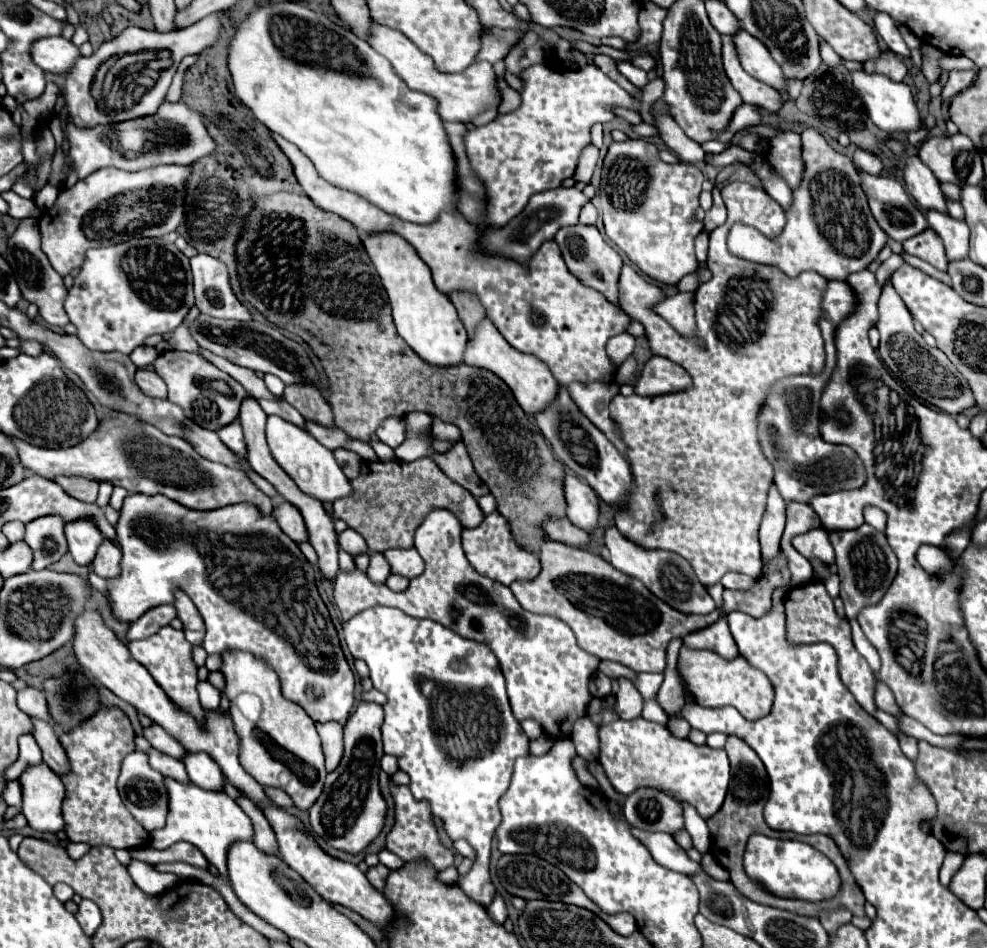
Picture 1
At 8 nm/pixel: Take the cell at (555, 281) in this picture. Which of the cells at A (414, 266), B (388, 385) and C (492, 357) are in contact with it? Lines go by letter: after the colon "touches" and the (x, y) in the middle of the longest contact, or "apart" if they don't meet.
A: touches (416, 253)
B: touches (335, 214)
C: touches (523, 352)

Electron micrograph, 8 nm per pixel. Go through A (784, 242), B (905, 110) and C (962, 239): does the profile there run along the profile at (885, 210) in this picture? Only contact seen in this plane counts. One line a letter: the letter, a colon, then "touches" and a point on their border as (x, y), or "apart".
A: touches (869, 207)
B: apart
C: touches (925, 219)

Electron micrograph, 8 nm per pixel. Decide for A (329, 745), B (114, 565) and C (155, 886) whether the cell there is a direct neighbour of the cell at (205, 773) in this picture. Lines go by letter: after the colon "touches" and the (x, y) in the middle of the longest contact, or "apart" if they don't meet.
A: apart
B: apart
C: apart

